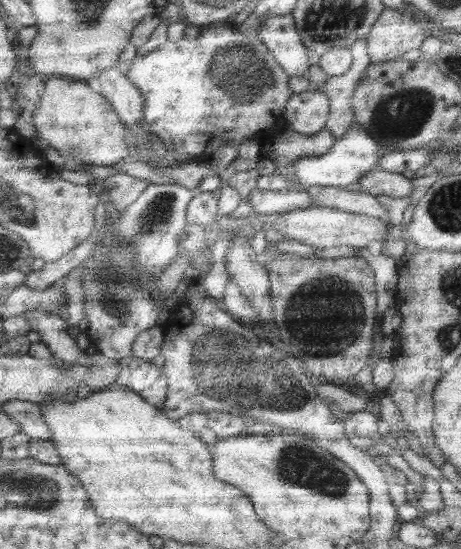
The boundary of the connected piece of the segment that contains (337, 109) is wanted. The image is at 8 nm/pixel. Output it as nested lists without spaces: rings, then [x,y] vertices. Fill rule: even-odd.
[[[366,40],[352,45],[353,63],[350,69],[339,76],[328,76],[322,90],[329,99],[329,115],[324,130],[333,135],[335,141],[342,139],[342,136],[354,123],[354,115],[350,109],[350,98],[356,89],[359,79],[363,77],[366,68],[372,63],[368,56]]]

